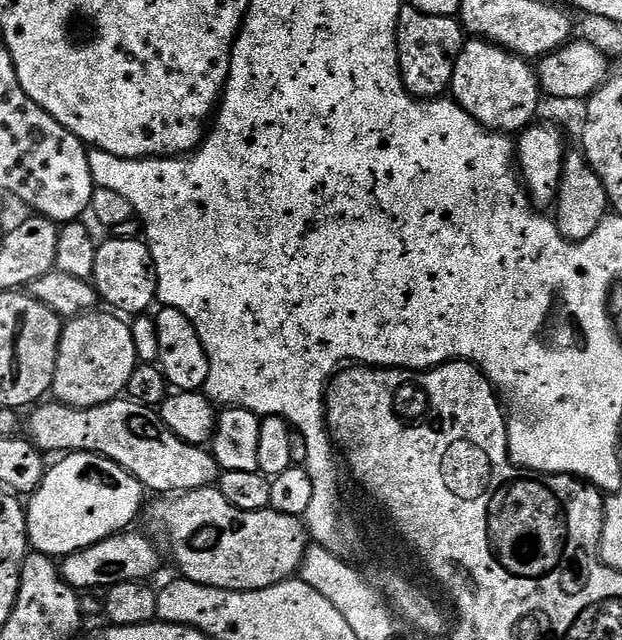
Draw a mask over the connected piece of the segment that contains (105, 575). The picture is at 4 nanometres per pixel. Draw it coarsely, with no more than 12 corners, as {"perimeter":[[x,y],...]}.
{"perimeter":[[112,535],[64,556],[78,593],[152,580],[161,567],[147,536]]}

